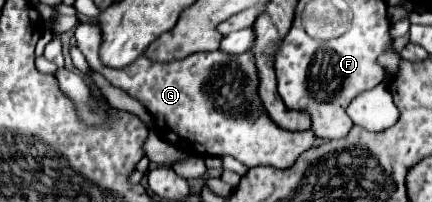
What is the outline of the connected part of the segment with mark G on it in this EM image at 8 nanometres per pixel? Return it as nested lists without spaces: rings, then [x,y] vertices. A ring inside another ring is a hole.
[[[98,21],[80,23],[74,37],[90,67],[102,73],[110,85],[140,101],[152,115],[156,133],[182,151],[214,157],[228,153],[246,167],[270,165],[284,169],[294,165],[298,155],[314,145],[312,131],[286,131],[268,117],[258,95],[260,79],[250,51],[242,55],[224,51],[194,53],[172,63],[156,63],[140,57],[122,69],[112,69],[102,65],[98,55],[102,47],[102,29]]]

